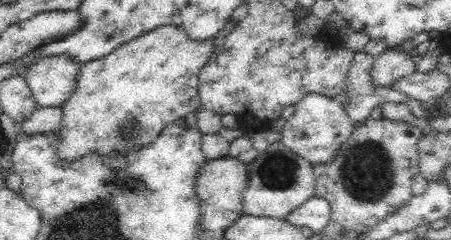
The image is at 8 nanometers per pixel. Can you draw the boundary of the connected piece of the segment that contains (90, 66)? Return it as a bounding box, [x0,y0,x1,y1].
[55,24,215,160]

